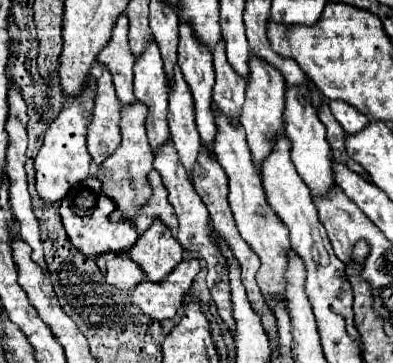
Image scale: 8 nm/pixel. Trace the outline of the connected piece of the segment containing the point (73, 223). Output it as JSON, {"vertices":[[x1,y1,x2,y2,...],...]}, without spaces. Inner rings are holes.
{"vertices":[[93,178,83,180,83,184,79,184,79,188,75,188,75,192,71,192,71,196,65,196,63,198,63,204,59,208,59,214,63,218,63,226,67,230,67,236,69,236,71,246,77,248,79,252,83,252,85,258,97,258,97,256,107,254,107,252,127,254,133,248,133,244,137,242,137,232,135,232,135,228,131,224,113,224,113,222,107,220,107,216,111,212,113,212,111,200,107,200,107,196,103,196,101,186,99,186,99,180,93,180],[81,190,89,190,89,192,93,192,97,196,95,208,91,210,89,216,77,216,77,212,75,212,75,196]]}

